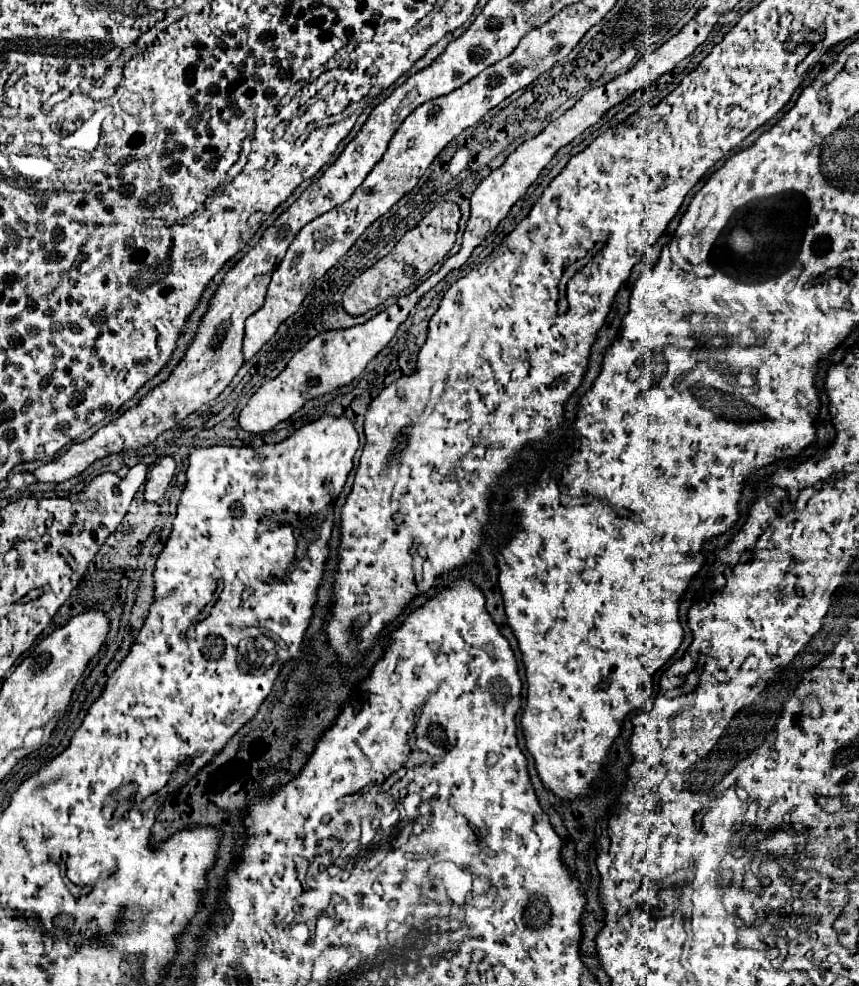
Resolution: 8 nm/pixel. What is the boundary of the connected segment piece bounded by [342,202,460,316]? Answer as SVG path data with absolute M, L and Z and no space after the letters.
M440 202L434 206L420 222L416 228L408 230L396 246L382 258L378 260L372 268L362 272L354 282L346 288L344 292L344 310L350 316L362 316L366 310L376 308L386 302L386 298L396 296L404 288L416 284L422 276L426 276L434 264L444 260L454 246L456 232L458 232L458 220L460 220L460 208L454 202Z

